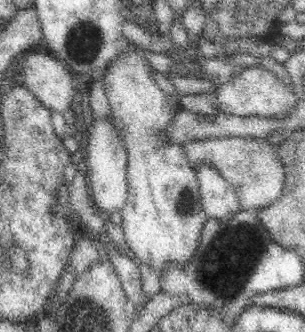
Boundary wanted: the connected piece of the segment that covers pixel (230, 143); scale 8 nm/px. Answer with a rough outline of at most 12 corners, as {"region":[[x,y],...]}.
{"region":[[265,138],[187,144],[197,171],[213,165],[242,209],[281,200],[280,146]]}

